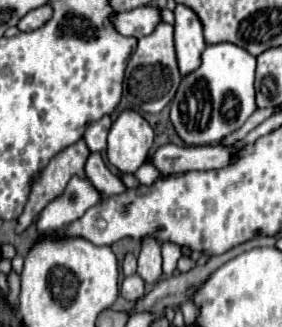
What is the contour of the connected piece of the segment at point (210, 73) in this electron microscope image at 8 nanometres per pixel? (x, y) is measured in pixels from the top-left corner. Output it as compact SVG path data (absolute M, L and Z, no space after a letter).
M234 43L206 45L200 67L188 73L170 105L170 119L186 145L210 145L240 129L256 111L254 103L256 57Z

